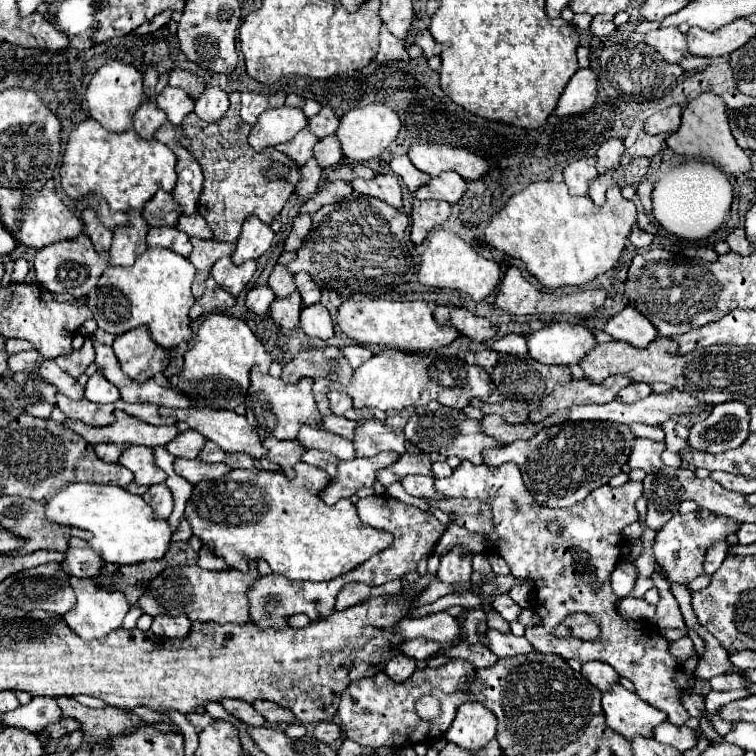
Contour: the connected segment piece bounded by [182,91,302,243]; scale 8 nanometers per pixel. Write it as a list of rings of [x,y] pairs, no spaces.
[[[236,91],[230,93],[230,107],[220,117],[220,121],[206,123],[196,113],[190,113],[184,119],[184,141],[204,173],[204,191],[200,195],[198,213],[204,215],[210,229],[214,231],[216,241],[236,243],[242,223],[248,215],[256,215],[264,223],[272,223],[274,217],[282,211],[288,197],[294,193],[296,183],[300,181],[300,167],[284,157],[284,153],[268,147],[256,153],[248,145],[250,125],[240,119],[240,95]]]

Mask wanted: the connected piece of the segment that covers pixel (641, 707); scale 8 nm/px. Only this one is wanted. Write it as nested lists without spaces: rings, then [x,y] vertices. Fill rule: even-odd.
[[[620,683],[612,685],[608,693],[602,693],[602,709],[606,723],[626,739],[632,739],[632,735],[652,737],[654,727],[666,721],[664,711],[652,709],[636,693],[624,689]]]

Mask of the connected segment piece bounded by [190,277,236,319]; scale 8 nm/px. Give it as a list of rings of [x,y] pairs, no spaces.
[[[212,277],[206,279],[206,291],[204,295],[192,305],[190,319],[198,319],[202,315],[210,315],[216,311],[224,311],[236,303],[236,297],[226,293]]]

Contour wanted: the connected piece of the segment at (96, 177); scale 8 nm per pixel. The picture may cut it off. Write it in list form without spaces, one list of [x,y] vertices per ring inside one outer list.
[[[82,121],[68,137],[60,177],[62,187],[72,199],[80,199],[88,193],[102,195],[112,211],[142,209],[158,189],[172,191],[176,185],[176,155],[164,143],[152,139],[144,141],[136,137],[134,129],[112,133],[98,121]]]

